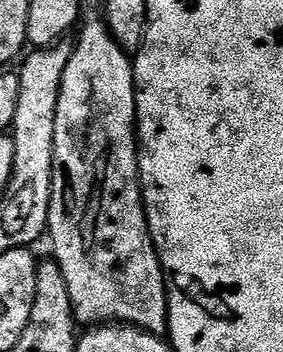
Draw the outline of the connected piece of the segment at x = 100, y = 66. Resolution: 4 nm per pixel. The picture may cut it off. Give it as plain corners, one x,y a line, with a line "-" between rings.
105,20
90,21
81,26
82,34
78,37
78,46
73,46
70,62
64,71
60,87
60,99
56,107
56,147
54,148
54,170
52,171
52,191
50,192
50,224
48,241
54,244
53,260
57,261
60,271
64,271
64,283
68,283
68,295
72,299
72,311
75,322
82,327
98,327
103,323
132,325
146,333
159,335
167,332
168,303
166,297
166,274
158,262
158,252
148,231
146,207
142,204
142,182
138,179
138,142
136,140
136,99
134,98
134,66
131,58
123,53
111,39
106,30

